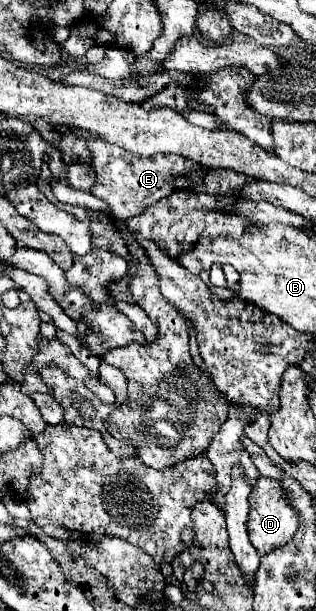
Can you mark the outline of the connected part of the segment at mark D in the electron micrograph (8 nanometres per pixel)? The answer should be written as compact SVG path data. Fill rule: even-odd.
M260 478L258 484L252 488L248 532L250 532L252 546L258 550L260 556L272 552L278 546L284 546L292 538L292 534L298 530L298 514L292 508L286 494L288 494L286 488L274 478Z

